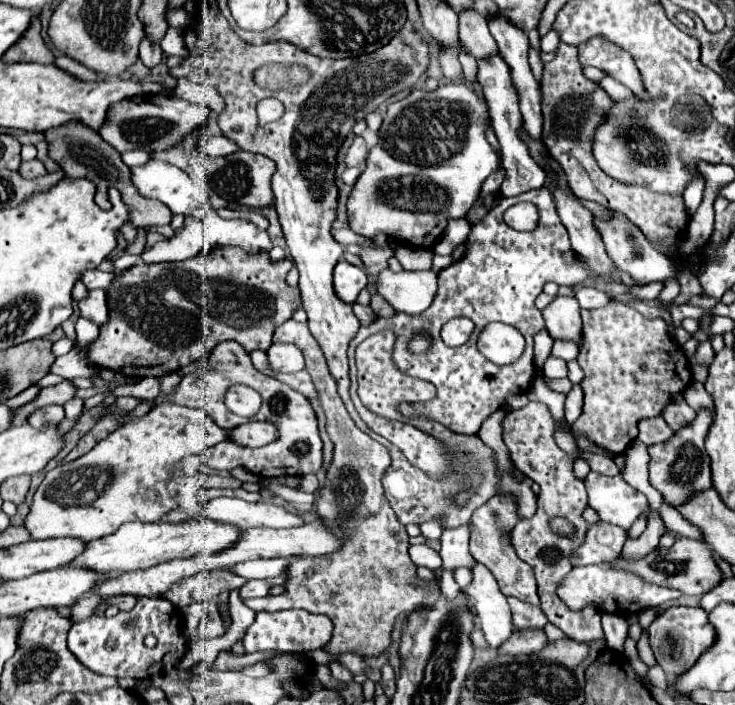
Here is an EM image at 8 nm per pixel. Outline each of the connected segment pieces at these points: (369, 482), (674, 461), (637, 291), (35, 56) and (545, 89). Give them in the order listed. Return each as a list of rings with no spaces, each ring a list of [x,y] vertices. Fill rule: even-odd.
[[[287,320],[275,330],[273,342],[297,344],[307,358],[307,372],[311,374],[313,384],[321,394],[321,406],[327,414],[327,432],[335,444],[335,458],[317,500],[317,510],[327,526],[335,526],[335,530],[347,530],[347,534],[351,534],[351,542],[347,542],[347,546],[335,554],[293,558],[287,568],[289,582],[281,596],[249,598],[243,600],[243,604],[255,612],[303,608],[307,612],[327,614],[335,624],[327,652],[357,652],[361,656],[379,656],[391,644],[389,636],[395,618],[399,614],[409,614],[415,610],[415,606],[431,606],[439,590],[423,582],[411,582],[411,578],[415,578],[415,566],[407,554],[409,536],[389,506],[381,486],[381,476],[391,464],[387,448],[355,426],[353,418],[343,406],[343,400],[337,394],[337,382],[329,374],[323,352],[313,350],[319,348],[319,344],[311,336],[307,324]]]
[[[697,412],[695,422],[689,428],[683,428],[675,432],[671,442],[651,446],[647,448],[649,452],[649,482],[655,490],[661,492],[663,502],[669,504],[671,508],[677,508],[685,502],[691,500],[697,492],[703,492],[711,486],[711,470],[709,470],[709,458],[705,452],[705,436],[709,432],[709,426],[713,422],[713,416],[707,412]]]
[[[653,282],[651,286],[641,286],[641,288],[631,288],[631,292],[635,294],[635,296],[639,296],[639,298],[645,298],[645,300],[653,300],[653,298],[657,298],[659,296],[659,292],[663,290],[663,282]]]
[[[35,18],[35,26],[27,30],[27,38],[23,38],[19,46],[11,46],[11,50],[7,50],[7,54],[3,54],[1,60],[3,62],[53,62],[53,54],[41,38],[39,18]]]
[[[559,44],[555,60],[547,62],[543,68],[539,90],[541,90],[541,106],[543,106],[543,136],[541,136],[543,144],[563,168],[567,182],[571,190],[575,192],[575,196],[585,198],[585,200],[595,200],[615,212],[625,214],[627,218],[631,218],[631,222],[635,222],[643,230],[647,238],[651,238],[653,242],[667,242],[667,246],[671,246],[675,266],[679,268],[686,266],[686,272],[692,274],[698,272],[705,265],[705,254],[699,254],[695,259],[689,257],[689,261],[688,258],[686,260],[683,258],[683,264],[679,260],[679,256],[683,256],[679,248],[683,246],[685,224],[687,224],[687,212],[683,206],[683,198],[655,194],[643,186],[629,186],[629,184],[613,182],[613,178],[607,178],[599,170],[591,154],[591,134],[595,132],[597,122],[599,120],[603,122],[603,118],[607,116],[607,112],[611,110],[615,102],[595,82],[583,76],[579,60],[577,60],[577,48]]]

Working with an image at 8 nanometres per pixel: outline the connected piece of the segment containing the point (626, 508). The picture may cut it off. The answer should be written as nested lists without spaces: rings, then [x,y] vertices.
[[[589,472],[585,476],[587,486],[587,504],[597,512],[603,522],[623,526],[625,530],[649,510],[647,498],[631,488],[619,474],[617,476],[603,476],[597,472]]]

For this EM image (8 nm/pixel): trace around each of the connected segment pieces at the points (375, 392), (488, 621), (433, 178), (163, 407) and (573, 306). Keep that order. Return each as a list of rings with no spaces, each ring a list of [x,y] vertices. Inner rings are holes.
[[[389,330],[377,332],[365,342],[357,346],[357,380],[359,380],[359,396],[365,408],[371,412],[385,416],[389,420],[401,420],[403,416],[397,412],[399,402],[423,402],[435,398],[435,386],[427,380],[411,378],[405,372],[401,372],[393,362],[393,346],[395,346],[395,334]]]
[[[477,564],[473,568],[473,582],[465,590],[475,600],[475,610],[487,644],[499,648],[513,630],[507,598],[501,594],[493,574],[483,564]]]
[[[443,84],[439,86],[437,90],[433,92],[427,92],[427,90],[413,90],[407,98],[403,98],[401,102],[393,102],[389,104],[387,108],[387,114],[383,118],[383,124],[379,128],[379,142],[369,150],[367,154],[367,166],[365,170],[361,172],[361,176],[357,178],[349,198],[347,198],[347,218],[349,218],[349,228],[361,236],[367,236],[367,238],[373,238],[375,234],[385,234],[401,244],[409,244],[409,246],[415,246],[415,248],[429,248],[437,242],[437,238],[443,234],[445,226],[449,220],[457,220],[457,218],[463,218],[469,208],[473,206],[475,198],[479,196],[479,190],[481,190],[481,184],[483,180],[493,174],[497,170],[497,154],[491,150],[487,138],[485,138],[485,126],[487,126],[487,104],[485,100],[481,100],[469,86],[465,84]]]
[[[163,402],[157,404],[149,414],[143,418],[135,418],[129,424],[121,426],[109,438],[95,444],[91,452],[85,456],[73,460],[73,462],[61,462],[57,468],[49,470],[37,488],[31,512],[25,518],[25,526],[31,532],[31,536],[41,538],[81,538],[83,542],[103,538],[113,534],[121,524],[125,522],[159,522],[167,512],[177,508],[177,497],[197,495],[203,486],[203,481],[193,481],[195,492],[183,492],[181,496],[171,492],[171,478],[175,476],[175,466],[191,454],[201,454],[203,450],[215,446],[217,442],[223,442],[227,438],[227,430],[219,430],[219,426],[199,408],[179,406],[175,402]]]
[[[557,296],[543,310],[543,320],[553,340],[569,340],[575,342],[577,348],[583,346],[583,324],[579,304],[573,296]]]

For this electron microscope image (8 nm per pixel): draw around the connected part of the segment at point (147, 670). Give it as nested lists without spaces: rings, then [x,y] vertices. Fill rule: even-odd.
[[[143,596],[131,612],[119,612],[113,618],[107,618],[105,614],[95,614],[83,622],[73,624],[69,632],[69,650],[81,664],[97,674],[133,680],[151,678],[153,666],[161,664],[169,652],[179,654],[179,658],[185,654],[187,640],[183,634],[183,624],[179,622],[179,616],[171,614],[171,602]],[[147,634],[153,634],[159,640],[153,650],[143,646],[143,638]]]

